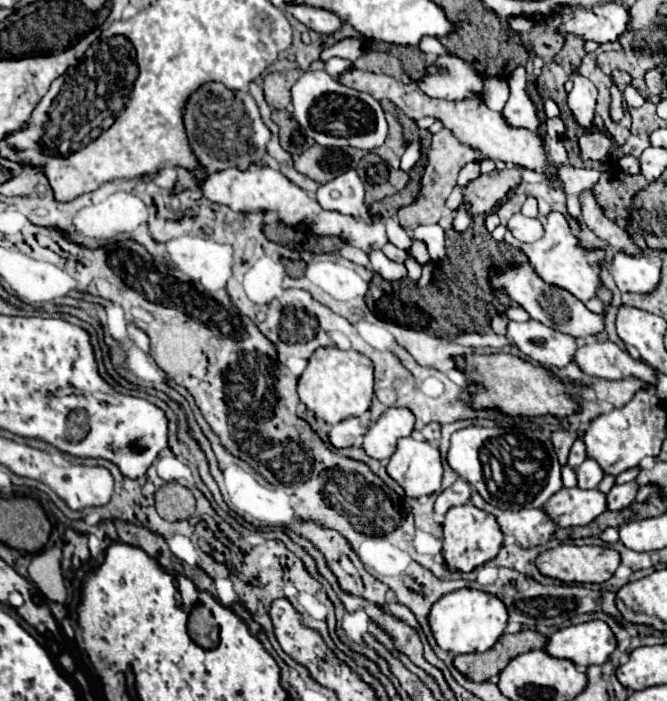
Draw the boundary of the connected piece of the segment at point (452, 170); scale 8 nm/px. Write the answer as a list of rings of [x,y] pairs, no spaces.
[[[440,130],[438,134],[432,136],[432,142],[430,142],[430,148],[428,148],[428,162],[426,162],[426,176],[430,180],[422,180],[420,184],[420,192],[414,200],[414,204],[408,204],[406,208],[400,208],[396,218],[400,222],[400,226],[404,230],[412,230],[416,226],[422,226],[422,224],[438,224],[438,220],[444,216],[446,212],[446,198],[450,196],[450,192],[454,190],[456,186],[456,178],[458,178],[458,172],[460,168],[466,164],[466,162],[472,162],[472,160],[482,160],[484,156],[474,152],[472,148],[460,144],[450,130]]]

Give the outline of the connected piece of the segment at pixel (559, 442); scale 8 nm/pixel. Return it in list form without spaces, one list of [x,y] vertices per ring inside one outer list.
[[[558,430],[558,432],[554,432],[552,434],[552,444],[554,444],[554,450],[558,452],[558,462],[562,464],[562,466],[566,466],[566,458],[568,458],[568,452],[570,452],[570,446],[572,446],[572,442],[576,440],[576,438],[580,438],[582,436],[582,432],[576,432],[576,434],[568,434],[566,430]]]

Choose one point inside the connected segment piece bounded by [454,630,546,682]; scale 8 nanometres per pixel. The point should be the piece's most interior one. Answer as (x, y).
(478, 667)

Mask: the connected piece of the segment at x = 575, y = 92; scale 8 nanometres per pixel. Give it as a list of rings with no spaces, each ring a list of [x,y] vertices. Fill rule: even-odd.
[[[578,72],[572,74],[572,82],[574,82],[574,88],[568,92],[566,102],[568,102],[568,108],[570,108],[576,124],[588,130],[588,128],[592,128],[594,118],[596,118],[598,92],[596,92],[594,84],[588,78],[580,76]]]

